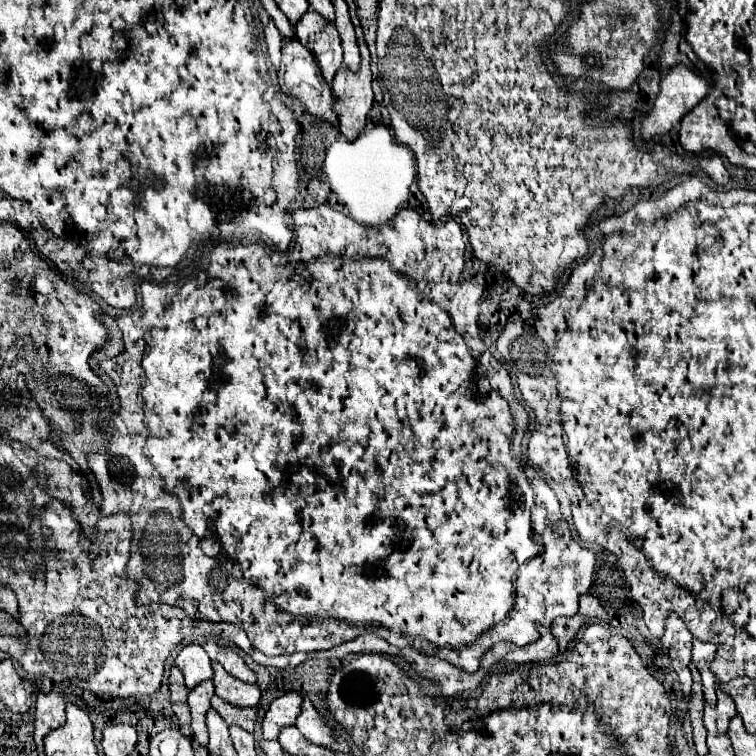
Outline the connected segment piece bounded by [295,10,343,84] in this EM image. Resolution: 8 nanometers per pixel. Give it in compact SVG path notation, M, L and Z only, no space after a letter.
M307 10L301 22L295 26L297 38L301 44L313 54L315 62L321 68L321 74L327 84L331 84L333 76L343 64L343 50L341 50L341 40L337 36L337 30L333 24L321 20L317 12Z

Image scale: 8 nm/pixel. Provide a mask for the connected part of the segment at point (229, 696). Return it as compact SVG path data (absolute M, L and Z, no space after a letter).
M213 664L213 684L215 684L215 694L219 698L239 708L257 706L261 696L255 684L241 684L239 680L233 680L233 676L229 676L225 668L221 668L221 664Z

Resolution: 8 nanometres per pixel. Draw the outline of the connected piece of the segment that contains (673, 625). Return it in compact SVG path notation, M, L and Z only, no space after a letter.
M669 616L665 622L665 634L661 644L669 650L673 660L673 668L679 678L689 678L689 664L691 664L691 648L693 648L693 634L687 630L685 622L679 616Z

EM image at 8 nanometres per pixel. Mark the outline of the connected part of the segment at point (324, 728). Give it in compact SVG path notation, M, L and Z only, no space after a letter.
M303 700L303 710L295 722L295 726L299 728L299 732L313 744L329 748L333 752L349 752L349 744L347 742L337 742L333 730L323 722L323 718L319 716L319 712L313 708L311 700Z

